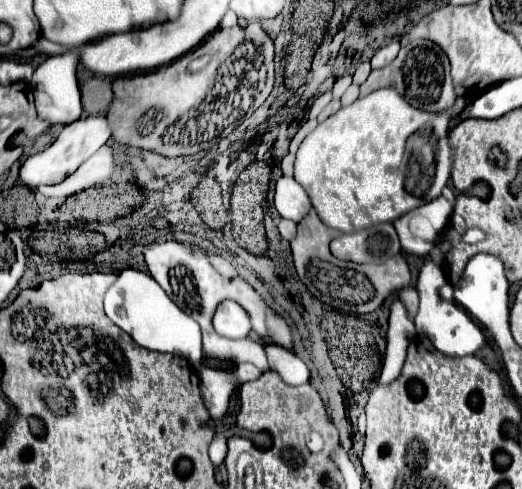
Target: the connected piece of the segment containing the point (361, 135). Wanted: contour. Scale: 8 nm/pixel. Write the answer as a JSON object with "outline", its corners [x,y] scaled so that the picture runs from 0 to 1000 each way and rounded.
{"outline":[[[751,178],[743,182],[724,182],[701,198],[690,198],[682,202],[674,215],[667,219],[655,219],[651,227],[644,227],[640,235],[632,235],[621,252],[613,252],[571,301],[571,313],[567,313],[567,329],[563,329],[563,366],[586,387],[594,411],[598,411],[598,423],[605,427],[605,436],[613,440],[617,456],[651,472],[651,476],[678,476],[678,472],[690,472],[690,468],[705,468],[720,456],[739,456],[739,452],[755,452],[762,448],[766,440],[805,423],[808,415],[820,415],[828,411],[831,399],[843,399],[847,382],[858,374],[862,366],[862,342],[866,342],[866,329],[862,329],[862,297],[858,297],[858,235],[831,235],[831,231],[816,231],[816,227],[805,227],[805,223],[793,223],[785,219]]]}

